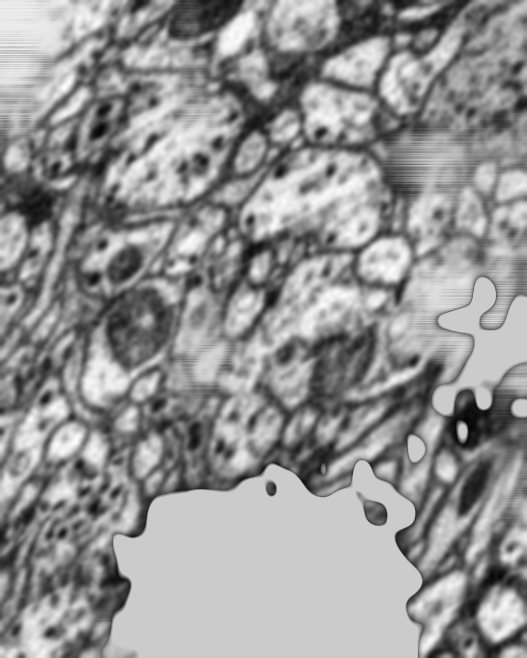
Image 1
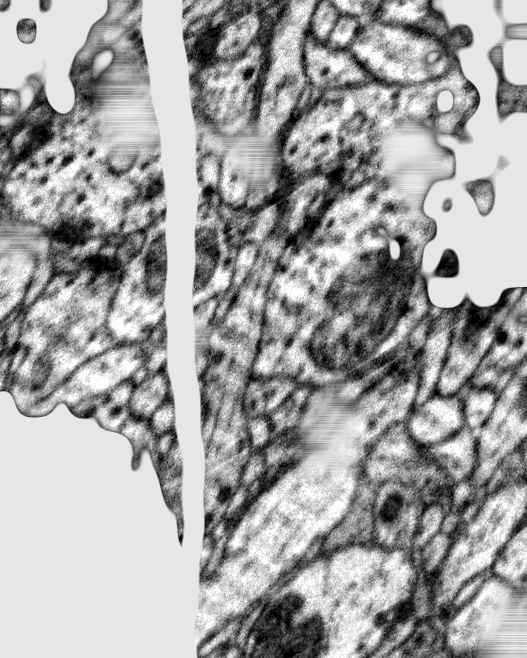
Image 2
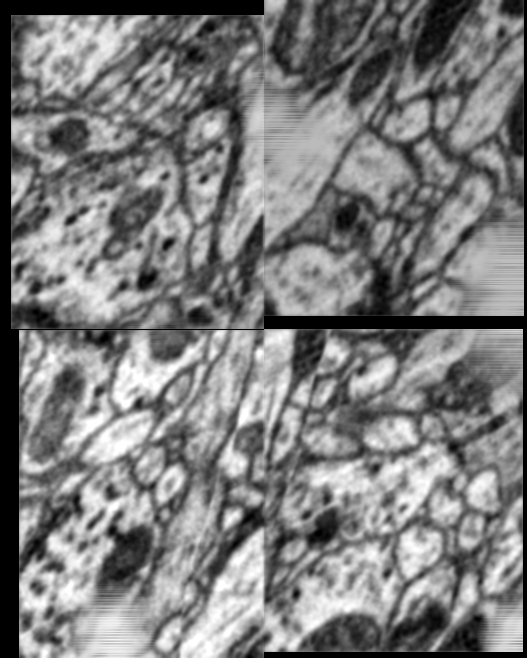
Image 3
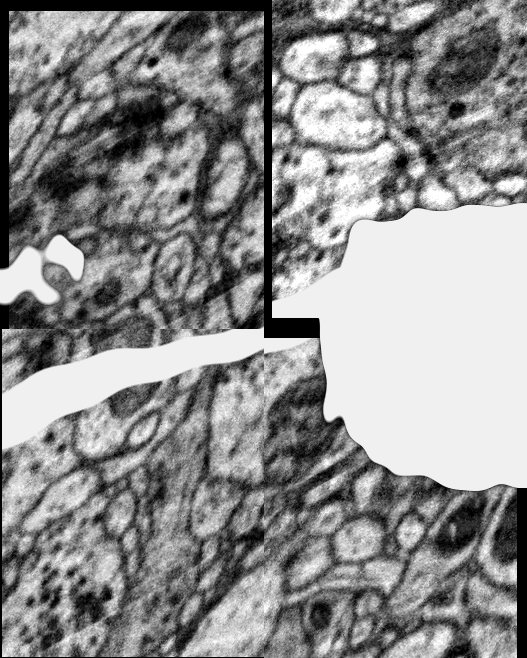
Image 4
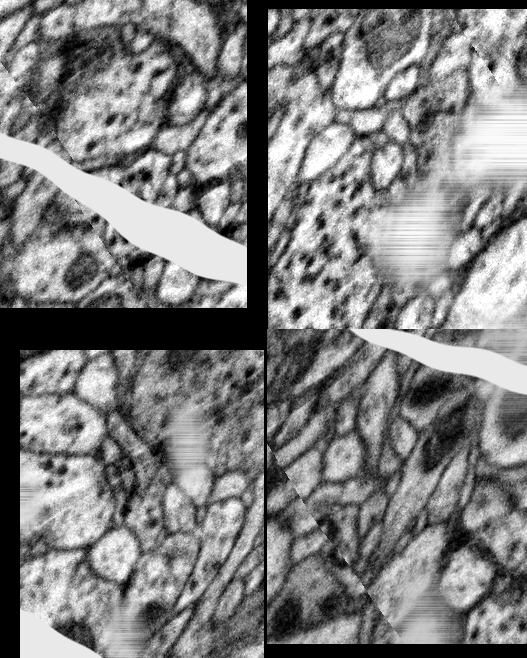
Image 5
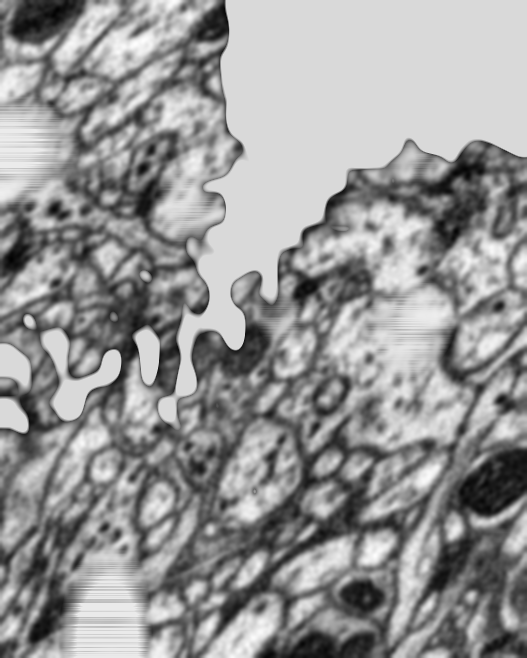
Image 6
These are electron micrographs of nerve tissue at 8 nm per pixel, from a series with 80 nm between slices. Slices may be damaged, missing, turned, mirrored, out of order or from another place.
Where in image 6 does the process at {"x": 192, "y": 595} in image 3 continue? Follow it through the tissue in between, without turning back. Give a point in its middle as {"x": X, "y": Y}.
{"x": 164, "y": 644}

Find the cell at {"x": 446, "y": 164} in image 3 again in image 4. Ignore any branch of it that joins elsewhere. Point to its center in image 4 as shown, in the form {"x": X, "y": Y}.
{"x": 381, "y": 574}

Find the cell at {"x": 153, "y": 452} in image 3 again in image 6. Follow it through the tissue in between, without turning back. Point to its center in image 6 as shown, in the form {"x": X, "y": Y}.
{"x": 157, "y": 503}

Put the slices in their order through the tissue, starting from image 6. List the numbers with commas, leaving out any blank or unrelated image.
6, 1, 5, 4, 2, 3

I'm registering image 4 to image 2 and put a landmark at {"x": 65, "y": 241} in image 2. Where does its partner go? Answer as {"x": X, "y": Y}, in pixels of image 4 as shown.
{"x": 16, "y": 327}

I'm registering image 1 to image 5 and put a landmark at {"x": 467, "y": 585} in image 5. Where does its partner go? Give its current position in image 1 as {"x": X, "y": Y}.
{"x": 497, "y": 621}

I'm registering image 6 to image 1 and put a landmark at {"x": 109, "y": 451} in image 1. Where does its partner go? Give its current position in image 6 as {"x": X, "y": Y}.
{"x": 148, "y": 480}

